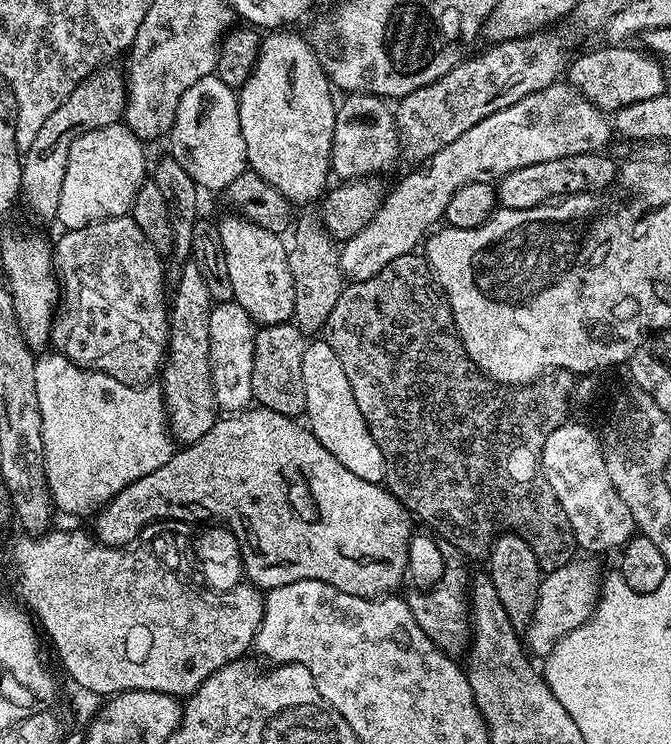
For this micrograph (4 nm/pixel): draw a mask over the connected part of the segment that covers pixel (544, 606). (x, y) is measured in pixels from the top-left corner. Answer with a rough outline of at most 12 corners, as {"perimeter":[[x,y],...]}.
{"perimeter":[[573,558],[541,579],[529,653],[547,654],[600,598],[595,559]]}

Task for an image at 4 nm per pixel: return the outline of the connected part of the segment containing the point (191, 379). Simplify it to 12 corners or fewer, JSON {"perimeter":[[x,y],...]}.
{"perimeter":[[195,262],[170,296],[162,395],[168,431],[198,442],[218,419],[214,301]]}

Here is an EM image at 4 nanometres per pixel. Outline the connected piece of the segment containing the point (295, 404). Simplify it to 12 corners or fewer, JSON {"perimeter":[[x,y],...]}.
{"perimeter":[[295,322],[265,324],[254,338],[252,399],[305,415]]}

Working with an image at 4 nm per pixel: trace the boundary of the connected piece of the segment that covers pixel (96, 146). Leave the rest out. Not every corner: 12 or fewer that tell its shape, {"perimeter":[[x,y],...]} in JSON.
{"perimeter":[[124,122],[70,146],[55,223],[129,215],[150,168]]}

